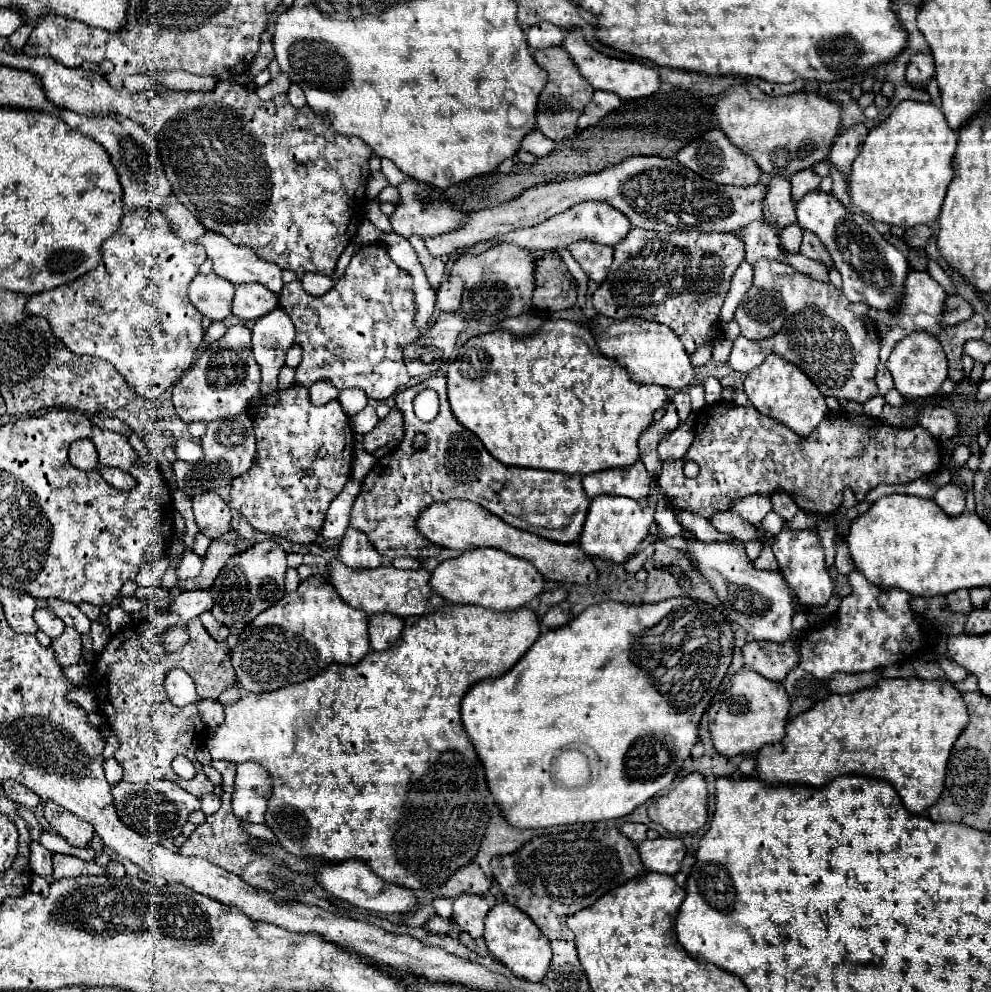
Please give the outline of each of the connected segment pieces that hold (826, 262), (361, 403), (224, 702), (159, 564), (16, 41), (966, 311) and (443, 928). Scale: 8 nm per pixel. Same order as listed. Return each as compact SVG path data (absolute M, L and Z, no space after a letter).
M804 231L804 241L802 241L802 247L800 247L800 253L812 261L818 261L822 263L826 269L832 269L832 259L828 257L828 251L824 249L824 245L820 245L820 241L816 241L816 235L814 233L808 233Z
M344 389L340 391L340 405L348 417L360 413L368 403L368 397L360 389Z
M234 683L230 689L226 689L226 691L224 691L224 693L218 697L218 701L220 701L220 705L222 705L222 707L228 707L228 705L236 703L240 697L242 697L240 685L238 685L238 683Z
M162 557L162 559L152 561L152 563L142 563L134 581L142 587L160 587L162 585L162 575L168 569L168 565L170 565L168 557Z
M20 25L10 37L8 37L8 43L16 49L16 51L22 51L22 47L24 47L24 43L26 43L26 39L28 39L28 35L32 33L32 25Z
M950 295L946 297L944 301L944 313L942 313L942 327L948 327L948 325L956 325L960 321L966 321L968 317L972 317L972 307L962 299L962 297L956 297L956 295Z
M438 915L430 917L428 925L426 925L426 931L436 933L436 935L450 935L454 929L456 929L456 923L452 919L444 919L444 917L438 917Z

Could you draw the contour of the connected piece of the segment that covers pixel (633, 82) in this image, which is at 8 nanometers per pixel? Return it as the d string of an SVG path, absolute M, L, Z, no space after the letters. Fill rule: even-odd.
M580 29L578 31L568 31L564 49L572 55L574 63L580 69L580 73L584 73L584 77L590 81L590 85L594 89L612 91L620 99L640 99L640 97L648 97L648 95L654 95L660 89L660 75L658 75L658 69L656 67L650 67L650 65L638 63L638 61L626 61L626 59L606 57L606 55L598 53L596 49L592 49L584 41Z

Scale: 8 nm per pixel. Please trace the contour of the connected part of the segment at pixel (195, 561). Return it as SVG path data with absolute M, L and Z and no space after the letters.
M186 553L184 559L180 561L180 567L176 571L178 575L178 581L188 581L188 579L194 579L198 577L198 573L202 569L202 559L194 553Z

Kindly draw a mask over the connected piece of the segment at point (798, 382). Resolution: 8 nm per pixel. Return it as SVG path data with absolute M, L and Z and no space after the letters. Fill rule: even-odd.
M768 355L760 367L756 367L752 373L746 375L744 391L748 395L748 401L762 415L768 415L784 423L788 429L792 429L800 437L810 437L812 431L822 421L822 417L828 413L826 401L822 393L818 391L818 387L812 381L808 381L808 377L800 369L796 369L796 365L776 355Z

